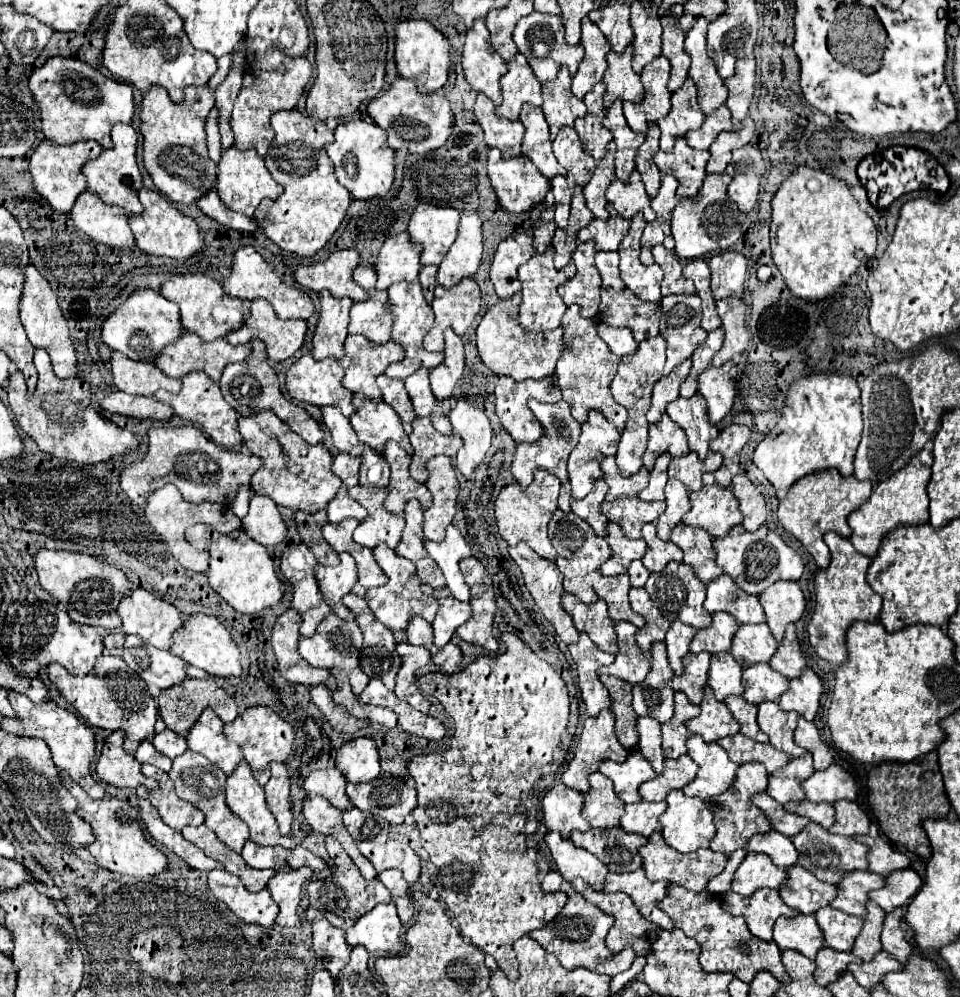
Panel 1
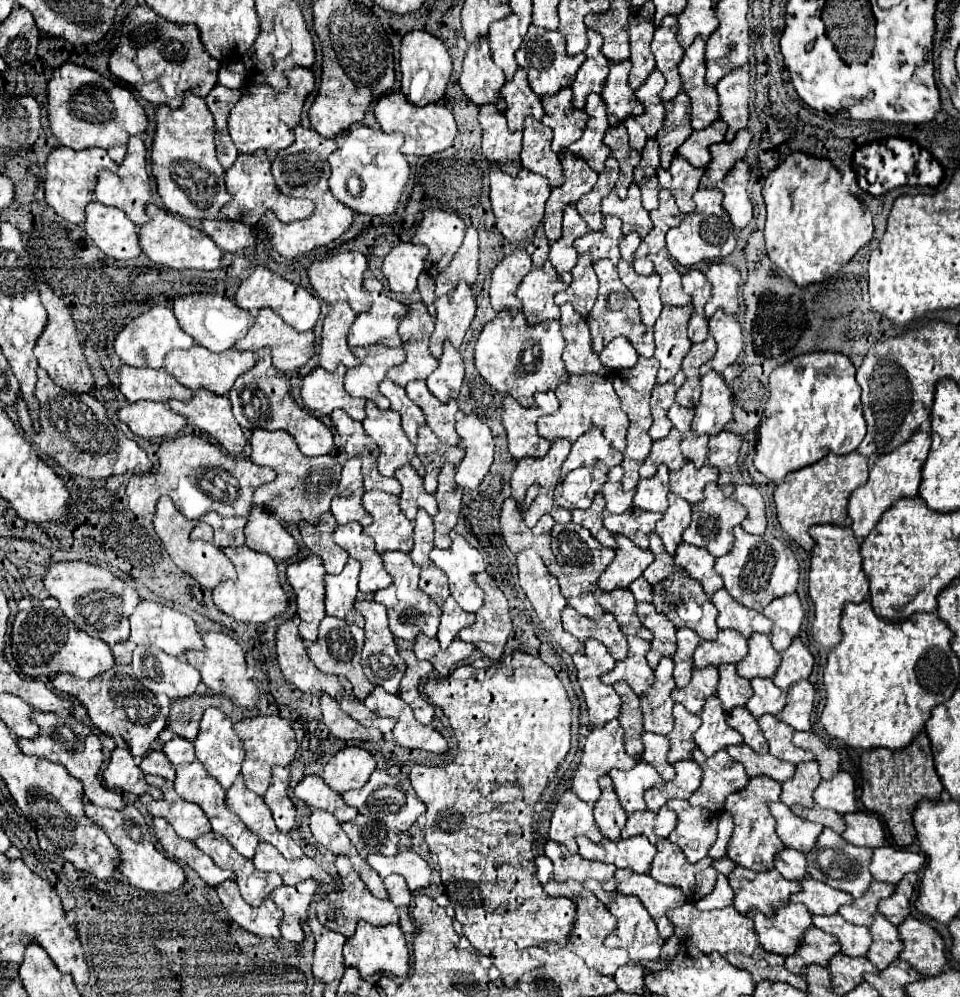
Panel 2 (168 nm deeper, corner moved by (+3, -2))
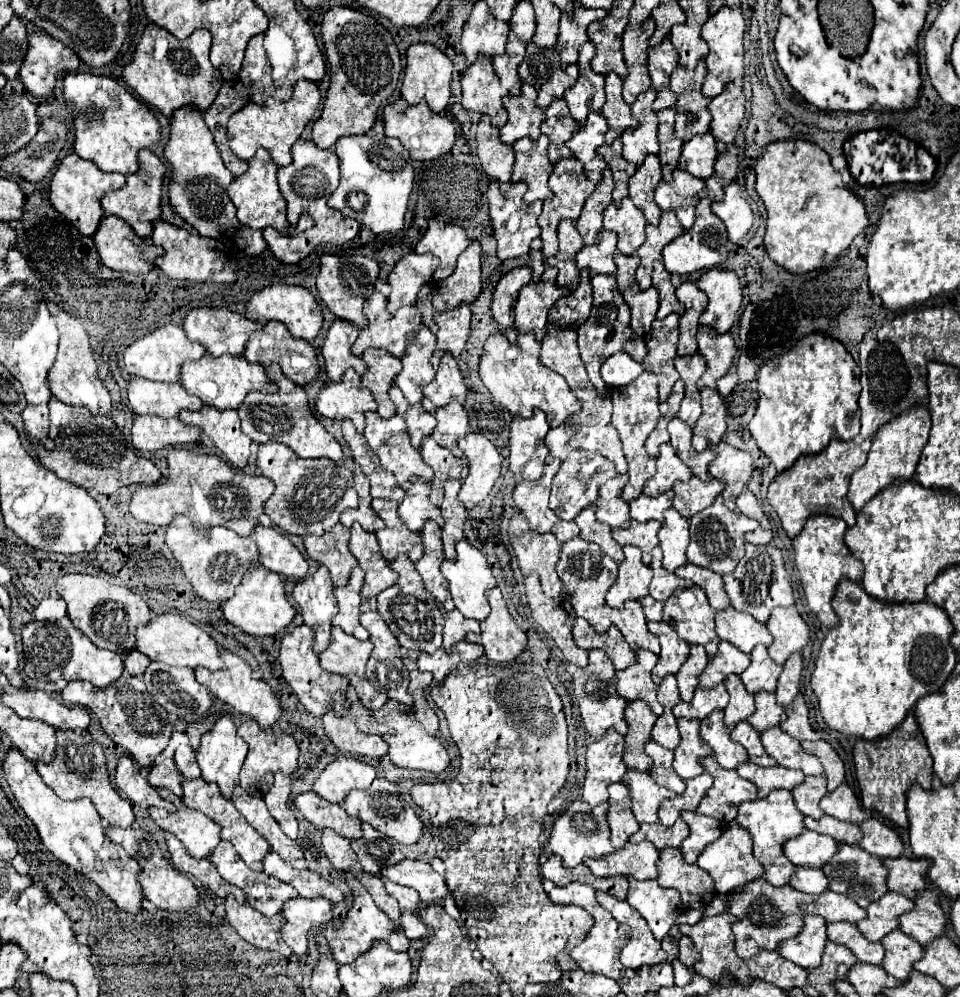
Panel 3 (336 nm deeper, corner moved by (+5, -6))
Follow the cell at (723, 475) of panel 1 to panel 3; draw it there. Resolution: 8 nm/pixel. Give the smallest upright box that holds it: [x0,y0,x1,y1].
[710,441,752,509]

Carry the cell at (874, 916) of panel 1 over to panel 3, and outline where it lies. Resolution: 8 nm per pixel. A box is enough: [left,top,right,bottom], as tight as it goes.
[882,929,924,981]

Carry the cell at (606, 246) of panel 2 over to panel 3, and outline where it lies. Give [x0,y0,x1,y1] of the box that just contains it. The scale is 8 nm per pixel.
[576,231,616,275]

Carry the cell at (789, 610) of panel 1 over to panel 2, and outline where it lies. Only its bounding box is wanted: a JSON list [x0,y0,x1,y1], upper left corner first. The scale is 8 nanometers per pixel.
[764,593,804,651]

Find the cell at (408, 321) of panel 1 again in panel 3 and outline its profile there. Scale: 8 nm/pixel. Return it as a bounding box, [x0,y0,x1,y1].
[394,327,436,403]

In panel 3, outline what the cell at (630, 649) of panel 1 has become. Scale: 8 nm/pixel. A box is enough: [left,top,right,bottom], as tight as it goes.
[616,651,662,715]

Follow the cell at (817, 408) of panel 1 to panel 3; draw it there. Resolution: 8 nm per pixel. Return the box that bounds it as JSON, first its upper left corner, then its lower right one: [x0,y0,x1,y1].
[748,333,860,471]

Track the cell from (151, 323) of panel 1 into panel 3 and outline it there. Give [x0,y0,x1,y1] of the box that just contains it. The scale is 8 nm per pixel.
[124,323,206,383]

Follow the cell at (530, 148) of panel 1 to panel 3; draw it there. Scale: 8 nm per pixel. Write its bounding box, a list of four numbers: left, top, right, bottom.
[512,135,552,203]

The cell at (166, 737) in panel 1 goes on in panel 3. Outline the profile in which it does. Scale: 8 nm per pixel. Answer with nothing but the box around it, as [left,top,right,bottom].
[174,745,200,779]

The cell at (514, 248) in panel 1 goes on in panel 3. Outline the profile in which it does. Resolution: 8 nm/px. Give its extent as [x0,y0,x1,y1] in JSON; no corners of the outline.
[492,267,532,343]

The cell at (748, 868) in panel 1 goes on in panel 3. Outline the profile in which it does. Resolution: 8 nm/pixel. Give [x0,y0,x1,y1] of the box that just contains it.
[728,879,814,959]

